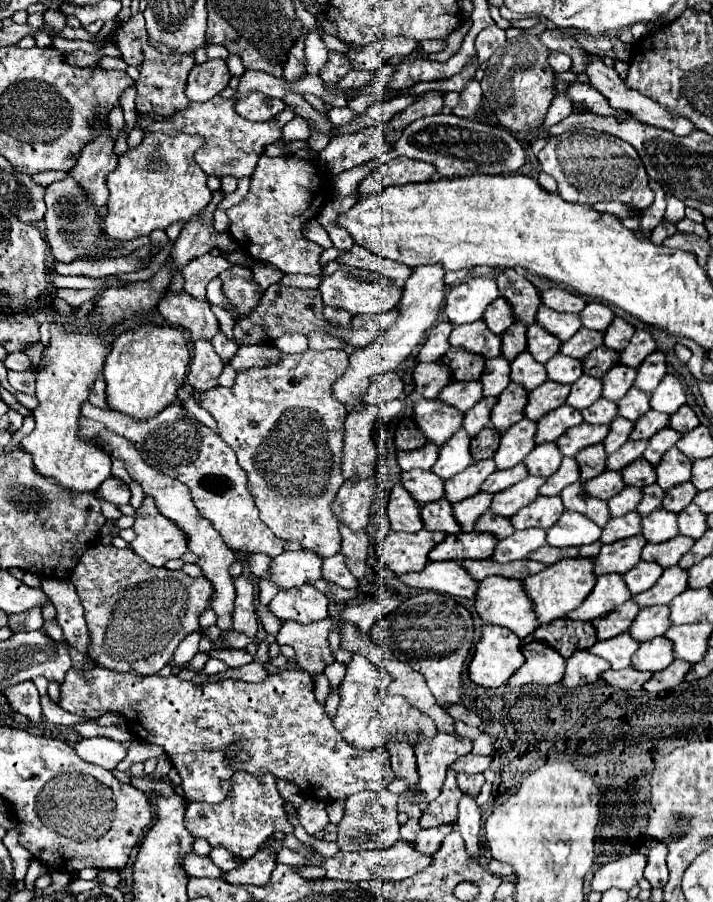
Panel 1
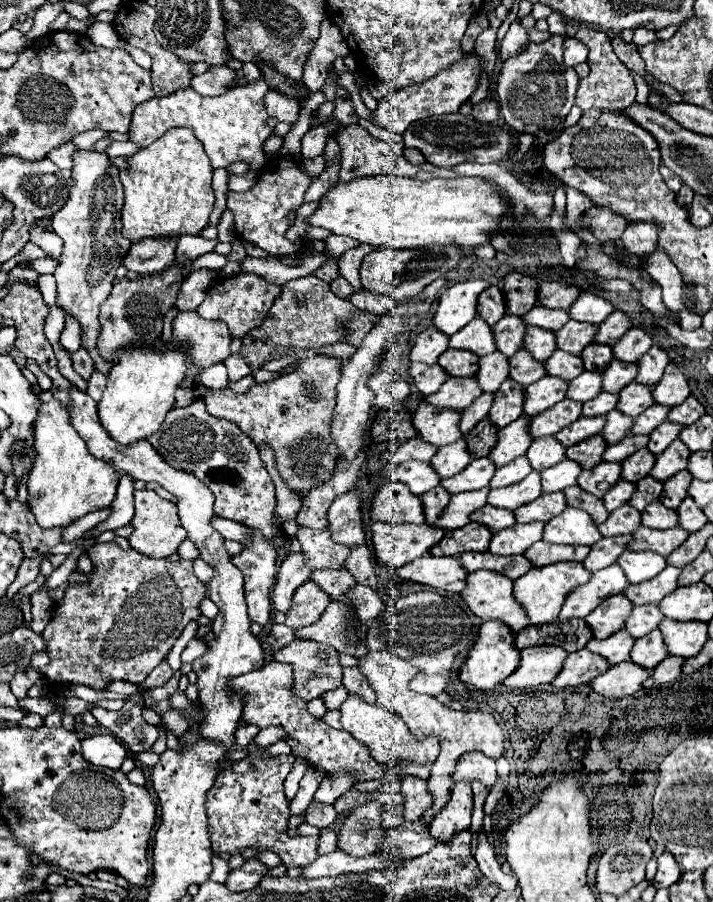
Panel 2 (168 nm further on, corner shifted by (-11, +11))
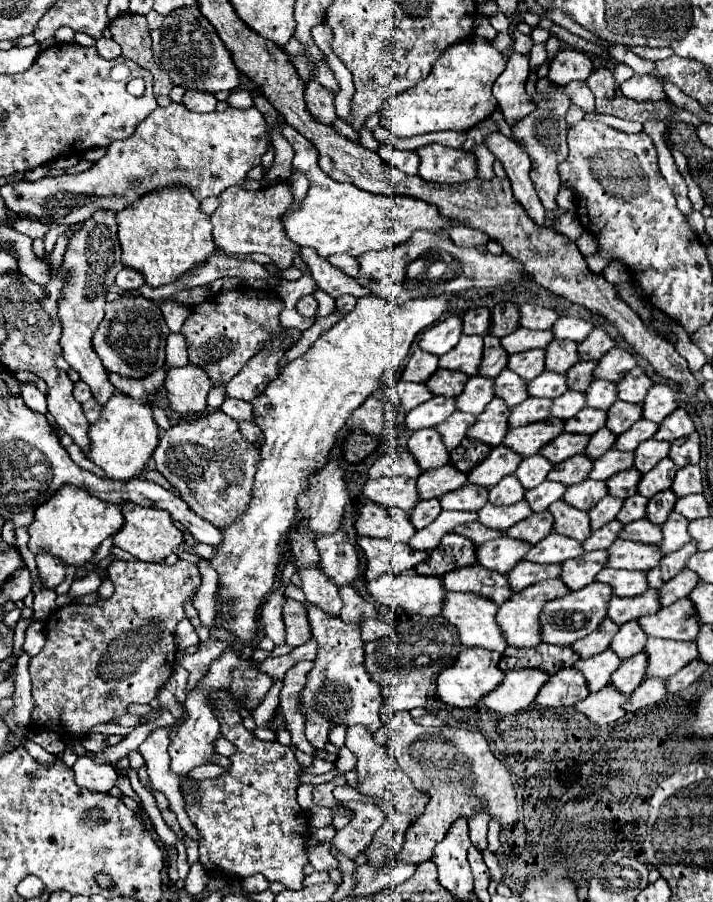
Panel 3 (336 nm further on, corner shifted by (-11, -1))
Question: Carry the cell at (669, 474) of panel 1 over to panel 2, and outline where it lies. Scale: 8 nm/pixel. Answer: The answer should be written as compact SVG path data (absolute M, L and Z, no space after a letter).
M675 439L663 453L655 457L655 465L651 469L651 477L657 481L667 481L677 471L683 471L687 467L689 449L683 445L683 441Z

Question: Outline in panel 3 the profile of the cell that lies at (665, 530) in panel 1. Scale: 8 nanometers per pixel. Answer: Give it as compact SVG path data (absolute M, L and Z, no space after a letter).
M639 519L639 521L633 521L633 523L625 525L623 539L637 541L637 543L659 545L659 541L663 541L663 529L661 529L661 525L651 523L649 519Z

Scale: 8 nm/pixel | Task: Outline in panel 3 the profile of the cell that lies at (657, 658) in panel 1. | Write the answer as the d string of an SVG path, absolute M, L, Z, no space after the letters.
M637 653L631 659L625 659L621 667L615 671L615 677L611 677L611 683L623 691L623 693L633 693L645 679L647 671L647 653Z

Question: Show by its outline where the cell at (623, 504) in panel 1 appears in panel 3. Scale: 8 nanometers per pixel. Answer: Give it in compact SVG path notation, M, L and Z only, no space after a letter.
M607 495L603 501L599 501L599 503L589 511L591 527L593 527L593 529L601 529L603 525L607 525L609 521L613 521L613 519L617 517L617 513L621 511L621 507L623 507L623 499L617 499L617 497Z

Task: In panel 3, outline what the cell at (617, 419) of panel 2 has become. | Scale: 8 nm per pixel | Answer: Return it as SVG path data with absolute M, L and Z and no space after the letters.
M603 427L603 429L599 429L599 433L591 435L591 441L587 445L587 455L595 461L601 455L605 455L609 449L613 449L615 441L617 441L617 435L611 433L607 427Z

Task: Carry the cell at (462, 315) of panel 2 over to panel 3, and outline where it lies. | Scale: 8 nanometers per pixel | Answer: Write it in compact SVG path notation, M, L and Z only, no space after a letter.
M449 315L447 319L431 325L423 333L419 347L423 347L423 351L427 351L427 353L441 357L443 353L447 353L449 349L453 349L457 345L461 335L463 335L463 317L461 315Z

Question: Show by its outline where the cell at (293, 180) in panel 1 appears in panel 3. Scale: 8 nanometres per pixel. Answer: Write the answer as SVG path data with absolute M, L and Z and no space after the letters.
M287 181L267 185L259 191L245 191L241 189L241 185L233 185L231 189L225 189L219 195L219 199L221 203L211 215L213 239L217 249L223 249L227 253L243 253L243 255L263 253L271 257L277 269L285 271L291 267L291 259L293 259L293 253L297 251L297 245L287 239L281 223L287 207L293 203L293 193Z

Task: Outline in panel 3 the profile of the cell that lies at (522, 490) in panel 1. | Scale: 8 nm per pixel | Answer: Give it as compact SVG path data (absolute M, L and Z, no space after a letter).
M527 499L515 503L515 505L491 505L487 503L483 509L479 509L479 521L491 529L497 531L507 531L511 525L527 519L529 515L533 515Z

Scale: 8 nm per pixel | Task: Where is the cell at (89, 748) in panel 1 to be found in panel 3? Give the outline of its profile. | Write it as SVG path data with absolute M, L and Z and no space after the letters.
M81 755L73 765L75 781L79 787L91 791L109 791L117 783L117 769L111 763L99 763L93 755Z

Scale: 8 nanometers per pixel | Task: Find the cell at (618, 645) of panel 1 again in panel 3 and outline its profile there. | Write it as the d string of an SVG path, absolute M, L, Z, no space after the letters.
M607 649L605 653L599 653L591 659L579 659L575 663L575 667L587 677L587 685L591 689L591 693L603 689L607 683L611 683L611 675L615 673L615 669L619 669L621 659Z

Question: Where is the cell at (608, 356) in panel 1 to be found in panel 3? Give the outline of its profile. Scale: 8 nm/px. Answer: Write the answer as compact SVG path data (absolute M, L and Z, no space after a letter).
M579 361L575 367L567 371L567 385L575 391L585 391L593 381L593 371L599 361Z

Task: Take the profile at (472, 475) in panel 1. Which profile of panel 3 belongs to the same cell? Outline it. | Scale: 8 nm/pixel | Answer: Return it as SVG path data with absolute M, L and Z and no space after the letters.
M467 483L447 495L443 495L441 507L449 509L449 511L479 511L489 497L489 489L485 489L483 485L475 485L475 483Z

